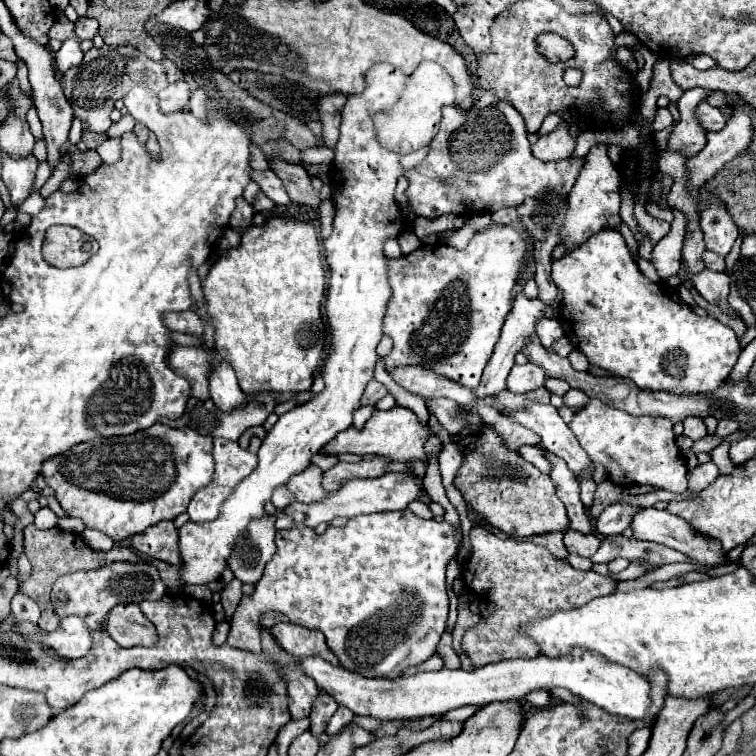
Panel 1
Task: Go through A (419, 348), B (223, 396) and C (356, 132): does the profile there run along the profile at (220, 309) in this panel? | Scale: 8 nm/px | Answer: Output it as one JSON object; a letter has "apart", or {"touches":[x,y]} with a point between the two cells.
{"A":"apart","B":{"touches":[235,374]},"C":{"touches":[322,365]}}

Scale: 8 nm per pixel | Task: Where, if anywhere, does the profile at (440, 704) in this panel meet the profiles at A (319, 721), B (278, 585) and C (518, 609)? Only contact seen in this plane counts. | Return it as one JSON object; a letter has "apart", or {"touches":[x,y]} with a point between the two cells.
{"A":{"touches":[330,696]},"B":{"touches":[367,676]},"C":{"touches":[507,659]}}

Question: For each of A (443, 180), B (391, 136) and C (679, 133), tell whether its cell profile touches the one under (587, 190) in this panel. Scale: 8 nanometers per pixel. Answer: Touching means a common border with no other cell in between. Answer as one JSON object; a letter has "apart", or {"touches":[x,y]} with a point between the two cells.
{"A":{"touches":[576,179]},"B":"apart","C":"apart"}

